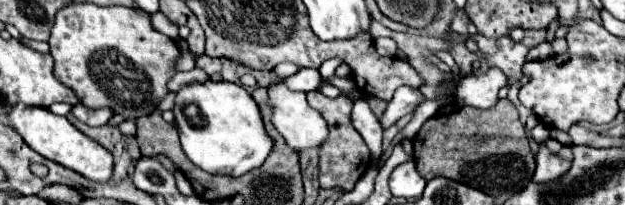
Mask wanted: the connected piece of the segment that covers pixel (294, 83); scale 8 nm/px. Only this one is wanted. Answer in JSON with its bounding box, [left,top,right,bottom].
[283,69,323,93]

